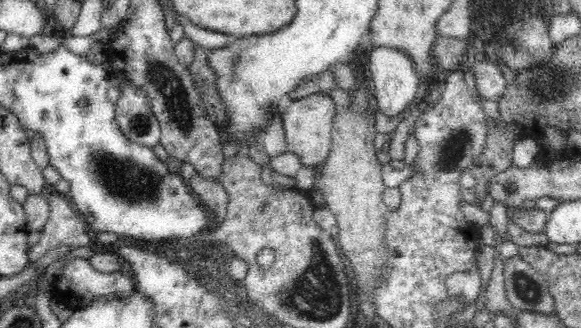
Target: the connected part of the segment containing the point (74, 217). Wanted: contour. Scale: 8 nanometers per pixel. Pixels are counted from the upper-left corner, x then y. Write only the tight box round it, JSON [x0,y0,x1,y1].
[29,186,95,262]

